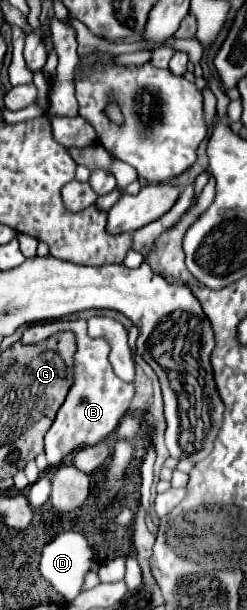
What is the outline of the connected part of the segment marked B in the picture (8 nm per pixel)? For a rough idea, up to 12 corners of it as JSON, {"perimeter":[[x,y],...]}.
{"perimeter":[[37,323],[23,335],[77,335],[75,383],[45,435],[49,465],[103,441],[135,385],[119,379],[87,323]]}

